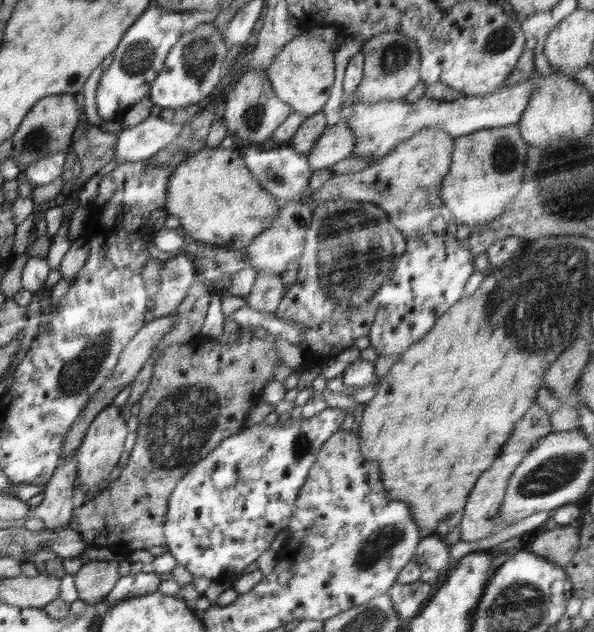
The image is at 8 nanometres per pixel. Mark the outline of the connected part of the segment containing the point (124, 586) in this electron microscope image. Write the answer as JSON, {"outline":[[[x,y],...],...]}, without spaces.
{"outline":[[[131,572],[126,576],[120,577],[116,582],[116,586],[103,598],[104,606],[106,606],[105,612],[108,612],[115,603],[126,600],[131,596],[153,593],[158,590],[161,581],[159,574],[154,572]]]}

